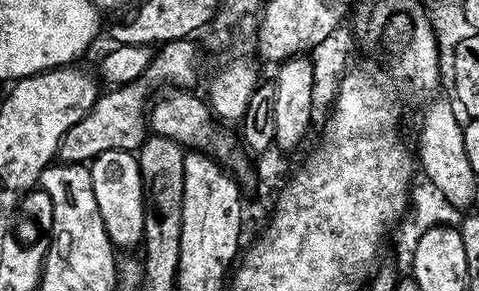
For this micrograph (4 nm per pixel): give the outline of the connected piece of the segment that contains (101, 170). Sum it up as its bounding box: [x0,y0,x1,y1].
[87,151,144,248]

